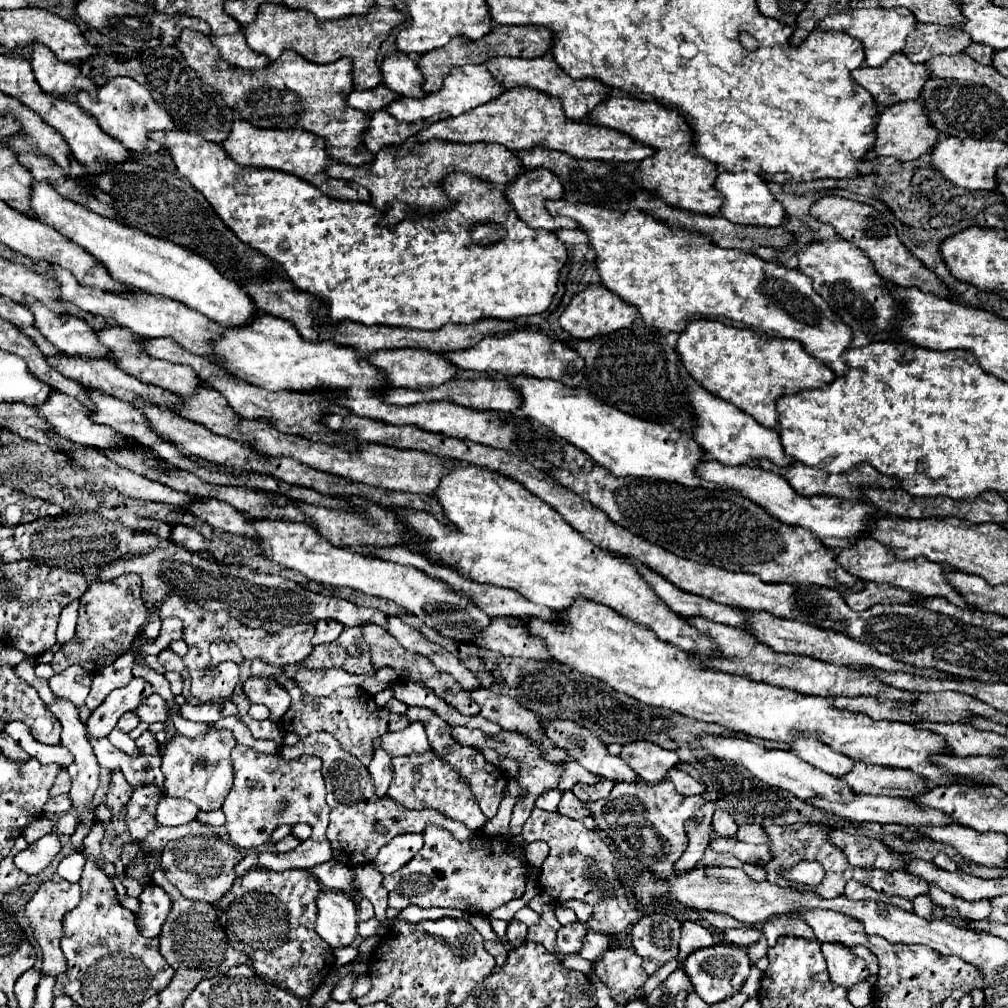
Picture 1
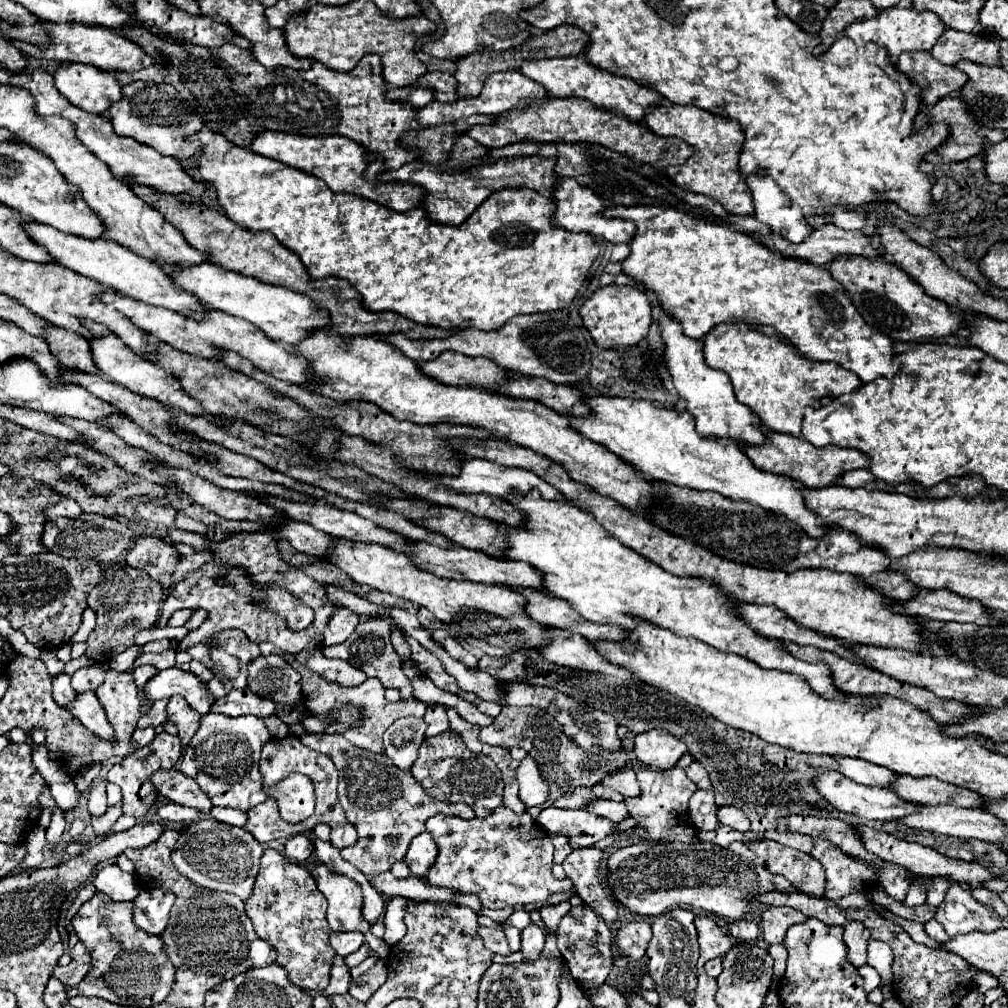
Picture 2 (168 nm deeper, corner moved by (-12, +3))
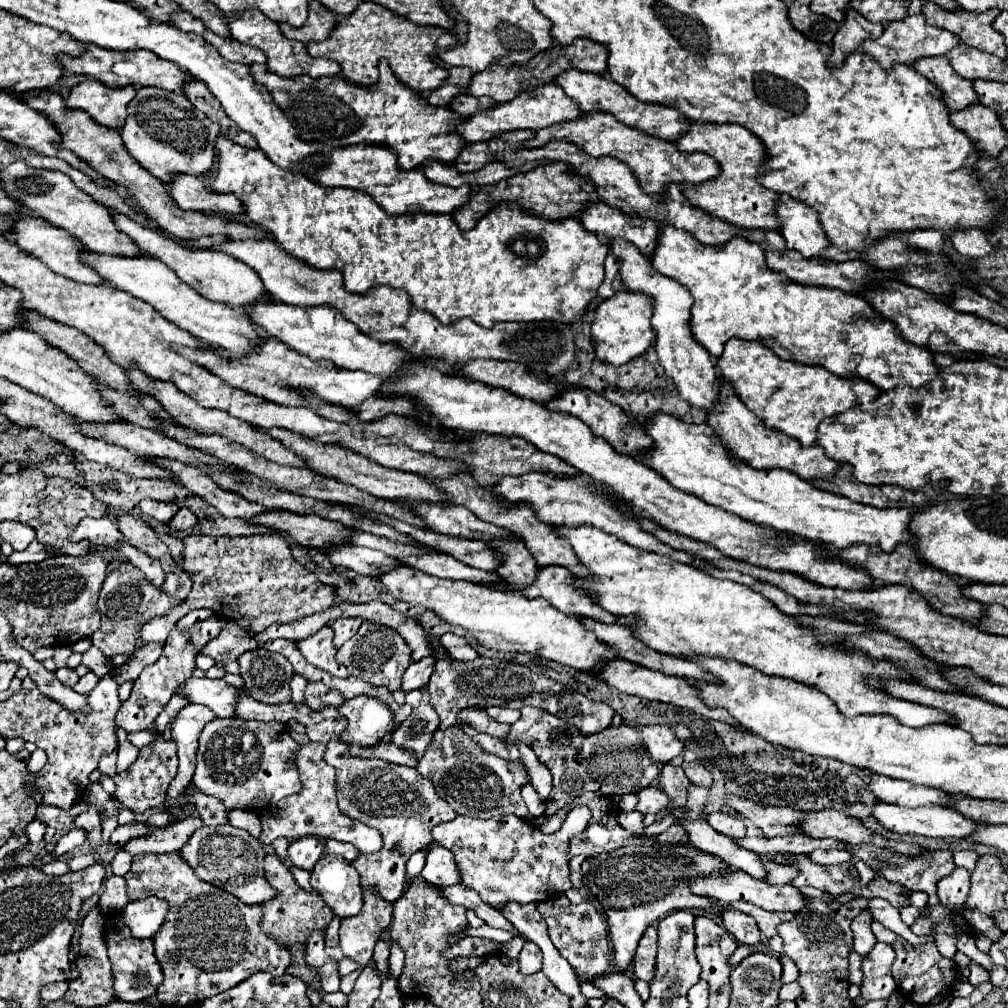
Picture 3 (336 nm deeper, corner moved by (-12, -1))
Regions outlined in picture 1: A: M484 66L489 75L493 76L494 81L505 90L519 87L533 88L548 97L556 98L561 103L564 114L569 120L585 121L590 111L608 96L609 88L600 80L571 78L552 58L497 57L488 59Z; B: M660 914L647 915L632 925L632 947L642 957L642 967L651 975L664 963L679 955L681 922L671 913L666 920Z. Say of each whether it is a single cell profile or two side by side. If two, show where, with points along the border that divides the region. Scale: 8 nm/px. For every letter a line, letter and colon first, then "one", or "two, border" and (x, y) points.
A: one
B: one

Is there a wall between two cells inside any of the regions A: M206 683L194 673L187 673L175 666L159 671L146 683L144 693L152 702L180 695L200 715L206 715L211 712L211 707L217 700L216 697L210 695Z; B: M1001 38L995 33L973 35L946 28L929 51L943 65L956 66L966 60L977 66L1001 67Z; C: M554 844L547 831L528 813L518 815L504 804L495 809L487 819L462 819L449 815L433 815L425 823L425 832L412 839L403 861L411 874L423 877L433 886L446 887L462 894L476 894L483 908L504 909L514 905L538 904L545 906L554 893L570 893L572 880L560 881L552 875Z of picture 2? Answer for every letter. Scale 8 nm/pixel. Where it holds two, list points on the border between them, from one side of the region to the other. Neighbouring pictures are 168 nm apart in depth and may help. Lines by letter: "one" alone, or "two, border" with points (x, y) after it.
A: one
B: one
C: two, border (425, 832), (437, 844), (438, 852), (435, 862), (428, 872), (422, 876)

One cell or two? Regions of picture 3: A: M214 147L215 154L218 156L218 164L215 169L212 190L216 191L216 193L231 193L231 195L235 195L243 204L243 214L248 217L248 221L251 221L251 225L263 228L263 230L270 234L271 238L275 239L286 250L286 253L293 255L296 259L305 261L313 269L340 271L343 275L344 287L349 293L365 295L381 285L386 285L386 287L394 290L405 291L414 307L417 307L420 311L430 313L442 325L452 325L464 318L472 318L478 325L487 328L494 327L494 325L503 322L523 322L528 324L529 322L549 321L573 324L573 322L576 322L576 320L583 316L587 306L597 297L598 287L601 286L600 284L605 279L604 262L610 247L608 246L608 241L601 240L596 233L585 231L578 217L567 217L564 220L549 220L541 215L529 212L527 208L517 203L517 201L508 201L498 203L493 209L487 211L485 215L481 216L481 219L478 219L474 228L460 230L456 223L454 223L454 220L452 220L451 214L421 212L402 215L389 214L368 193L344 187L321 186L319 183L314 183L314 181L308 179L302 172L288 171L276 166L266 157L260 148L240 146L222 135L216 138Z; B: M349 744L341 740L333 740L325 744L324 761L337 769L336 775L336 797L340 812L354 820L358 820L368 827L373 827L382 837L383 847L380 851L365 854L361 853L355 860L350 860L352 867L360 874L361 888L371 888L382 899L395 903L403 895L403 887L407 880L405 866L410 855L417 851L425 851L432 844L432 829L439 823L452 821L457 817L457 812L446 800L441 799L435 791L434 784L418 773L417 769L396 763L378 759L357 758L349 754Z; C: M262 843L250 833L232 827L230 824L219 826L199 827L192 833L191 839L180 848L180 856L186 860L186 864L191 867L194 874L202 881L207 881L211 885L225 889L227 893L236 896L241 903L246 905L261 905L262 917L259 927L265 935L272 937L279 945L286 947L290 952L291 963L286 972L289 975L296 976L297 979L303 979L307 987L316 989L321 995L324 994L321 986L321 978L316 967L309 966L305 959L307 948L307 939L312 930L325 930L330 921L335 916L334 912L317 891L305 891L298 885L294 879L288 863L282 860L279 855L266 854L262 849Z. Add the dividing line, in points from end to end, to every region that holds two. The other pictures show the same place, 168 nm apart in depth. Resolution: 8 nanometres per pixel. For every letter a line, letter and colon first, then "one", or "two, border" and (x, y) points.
A: one
B: one
C: two, border (266, 854), (262, 864), (264, 875), (267, 883), (275, 893), (260, 904)

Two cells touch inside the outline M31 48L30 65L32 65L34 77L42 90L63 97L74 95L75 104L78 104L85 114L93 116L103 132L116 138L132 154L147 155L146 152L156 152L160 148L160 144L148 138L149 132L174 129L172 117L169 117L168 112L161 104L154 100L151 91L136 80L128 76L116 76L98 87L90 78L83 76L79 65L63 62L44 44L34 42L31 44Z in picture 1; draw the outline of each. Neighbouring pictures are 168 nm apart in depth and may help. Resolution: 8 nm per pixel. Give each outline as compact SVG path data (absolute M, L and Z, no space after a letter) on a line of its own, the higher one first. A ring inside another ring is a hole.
M40 42L32 43L31 48L30 65L32 65L34 77L44 92L67 97L84 90L91 95L96 95L98 85L87 76L83 76L79 65L63 62Z
M116 76L99 86L96 95L80 90L75 92L75 104L95 118L95 122L103 132L116 138L132 154L147 155L146 152L156 152L160 144L148 138L149 132L155 130L169 131L174 129L172 117L157 103L151 91L128 76Z

